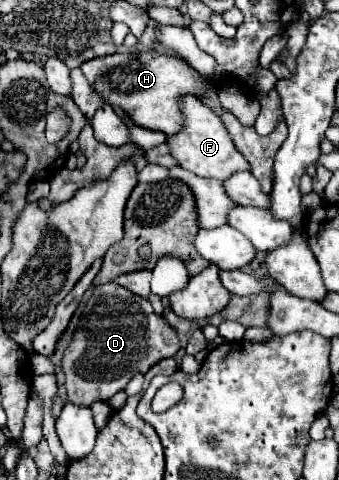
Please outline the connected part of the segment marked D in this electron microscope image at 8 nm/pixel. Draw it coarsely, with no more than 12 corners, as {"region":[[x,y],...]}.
{"region":[[96,286],[62,356],[68,398],[126,388],[178,334],[146,298]]}

